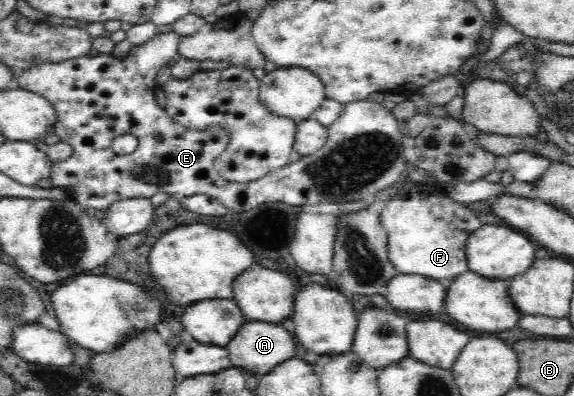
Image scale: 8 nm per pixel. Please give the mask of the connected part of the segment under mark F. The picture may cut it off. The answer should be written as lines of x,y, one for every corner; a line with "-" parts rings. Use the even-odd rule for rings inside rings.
406,182
403,190
406,188
407,192
405,194
395,196
385,204
386,206
379,217
387,232
389,259
396,266
398,273
418,274
449,283
453,278
468,271
464,250
466,238
478,228
482,228
482,222
478,220
472,210
463,206
463,203
446,198
442,194
442,189
436,190
430,183
412,186

